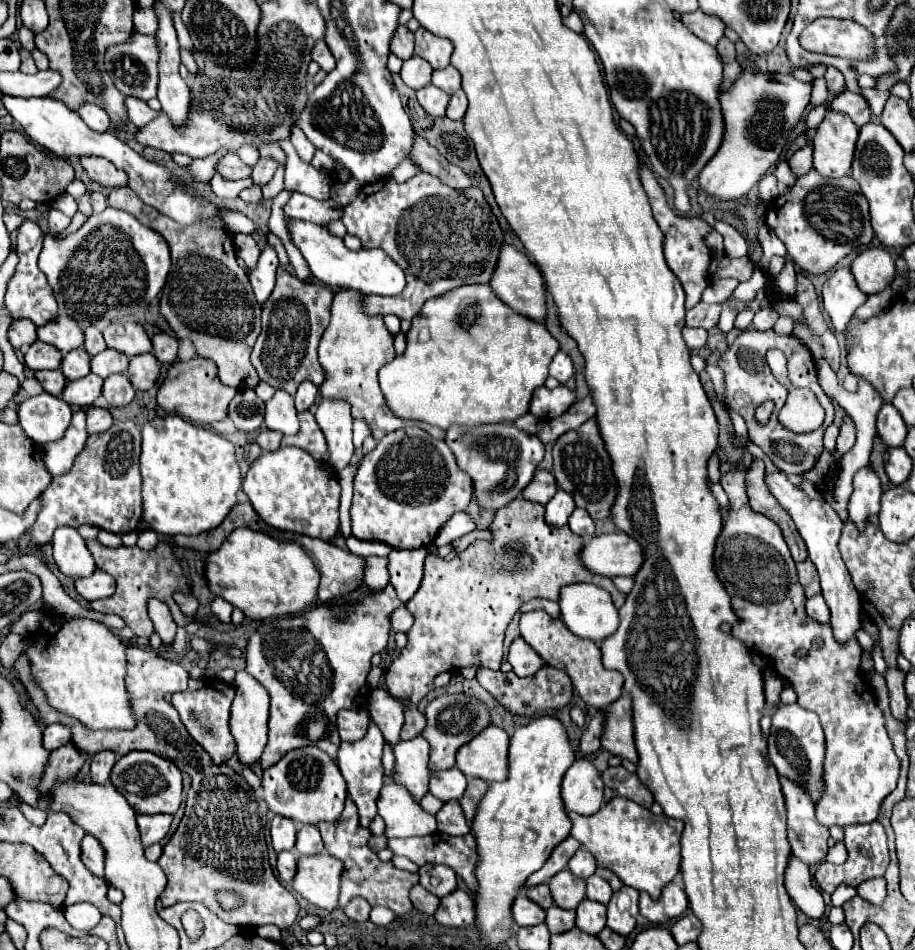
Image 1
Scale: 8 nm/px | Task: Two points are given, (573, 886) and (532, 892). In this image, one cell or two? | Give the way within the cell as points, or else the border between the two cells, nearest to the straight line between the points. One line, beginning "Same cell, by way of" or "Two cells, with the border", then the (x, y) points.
Two cells, with the border (547, 883), (550, 887), (551, 895), (553, 896), (554, 904)

